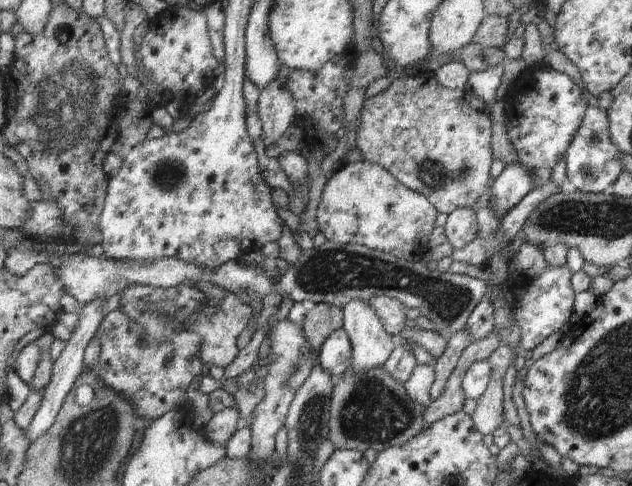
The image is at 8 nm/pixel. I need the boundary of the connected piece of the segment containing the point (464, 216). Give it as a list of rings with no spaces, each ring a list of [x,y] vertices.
[[[472,208],[454,210],[444,226],[447,240],[454,250],[465,248],[478,237],[478,220]]]

